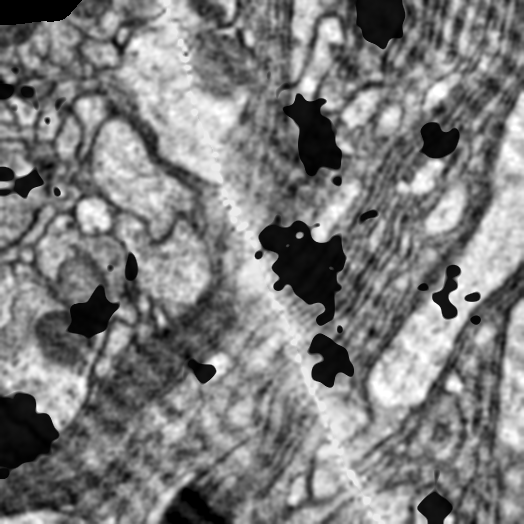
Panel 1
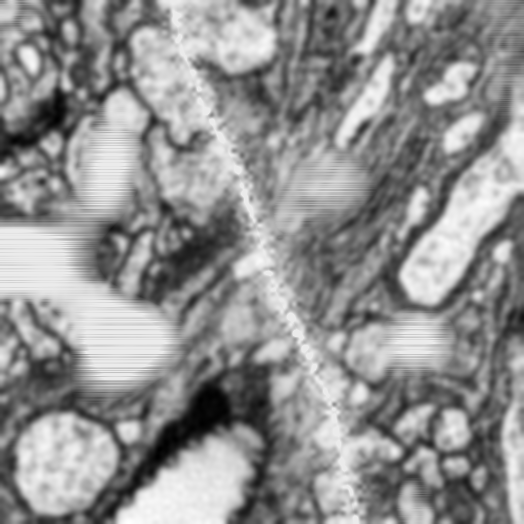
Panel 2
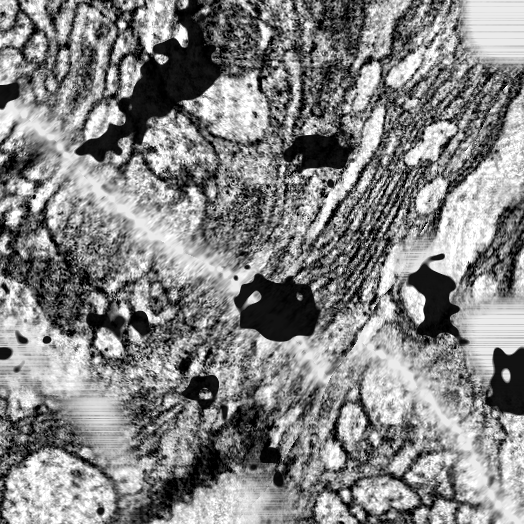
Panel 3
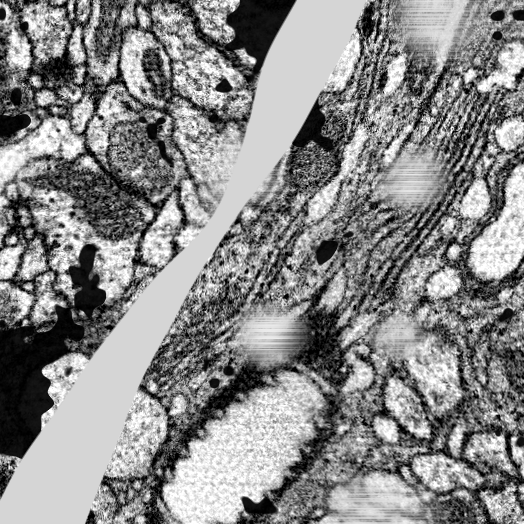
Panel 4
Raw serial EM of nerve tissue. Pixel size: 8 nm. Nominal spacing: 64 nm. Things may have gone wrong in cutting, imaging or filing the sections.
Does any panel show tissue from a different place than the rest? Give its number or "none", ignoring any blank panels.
none

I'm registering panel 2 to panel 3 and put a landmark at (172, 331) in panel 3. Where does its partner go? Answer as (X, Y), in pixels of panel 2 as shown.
(191, 274)

